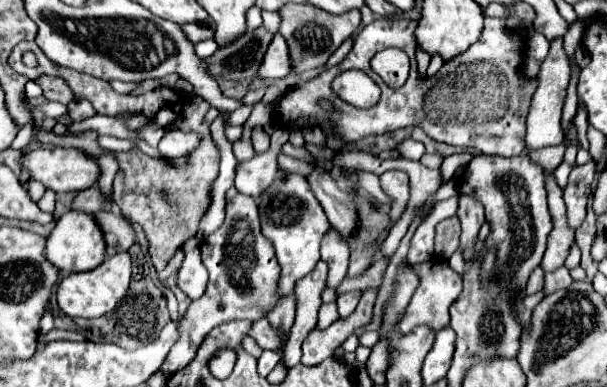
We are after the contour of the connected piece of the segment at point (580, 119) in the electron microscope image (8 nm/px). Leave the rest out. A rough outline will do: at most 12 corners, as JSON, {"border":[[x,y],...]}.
{"border":[[577,107],[575,129],[579,143],[585,151],[589,151],[587,139],[587,111]]}

